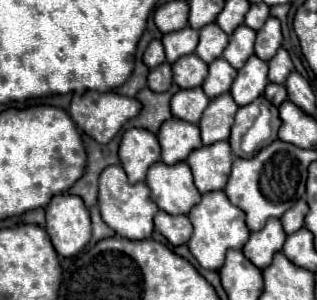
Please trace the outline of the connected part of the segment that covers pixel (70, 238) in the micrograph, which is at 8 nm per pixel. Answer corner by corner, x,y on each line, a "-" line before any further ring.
55,195
47,205
45,229
61,257
77,255
91,239
91,219
81,197

